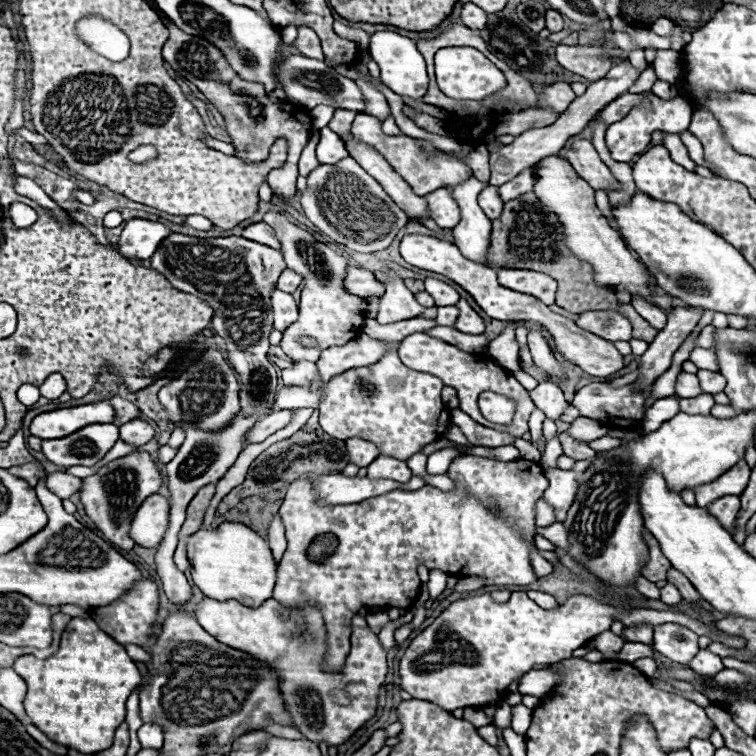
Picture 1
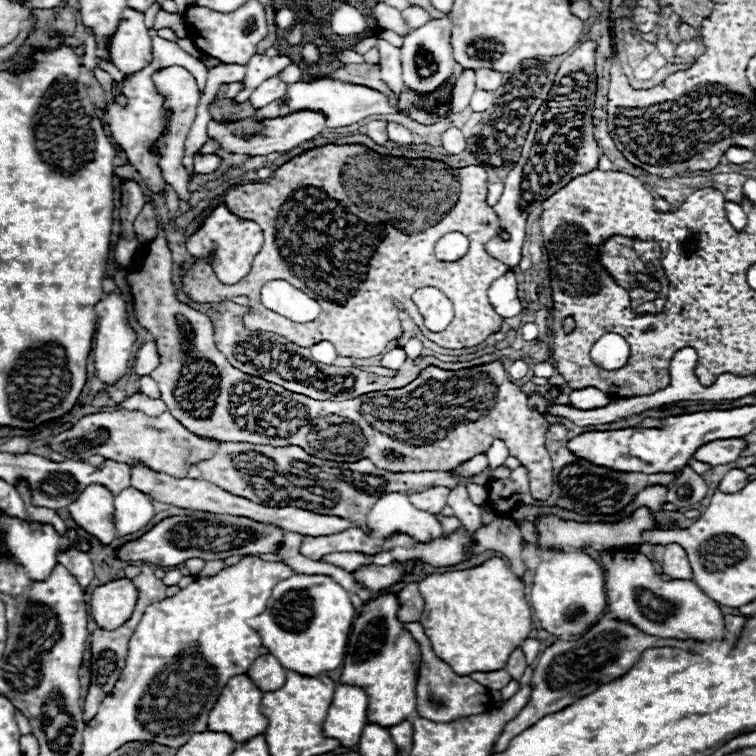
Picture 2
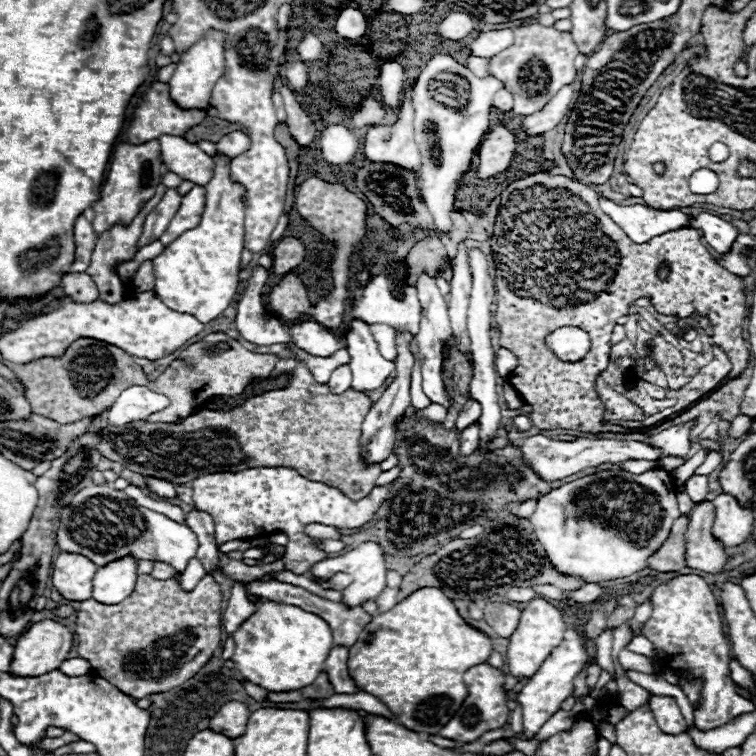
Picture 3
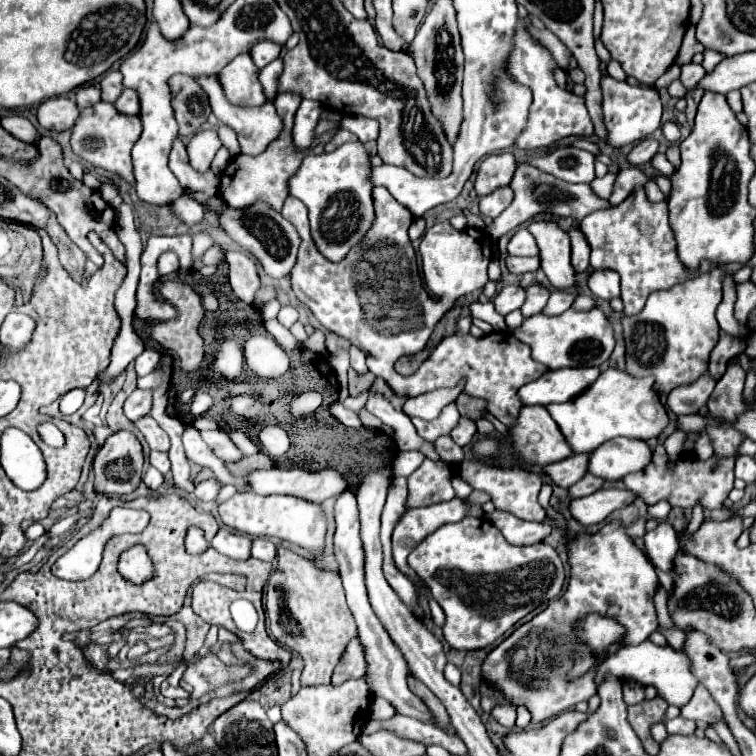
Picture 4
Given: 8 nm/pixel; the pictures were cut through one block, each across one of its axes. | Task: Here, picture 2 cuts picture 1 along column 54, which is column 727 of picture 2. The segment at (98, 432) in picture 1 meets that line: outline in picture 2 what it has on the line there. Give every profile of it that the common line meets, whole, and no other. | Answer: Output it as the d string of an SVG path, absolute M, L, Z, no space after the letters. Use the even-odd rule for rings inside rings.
M728 438L728 440L714 440L704 446L700 446L694 452L694 458L700 462L706 462L710 466L730 464L742 456L742 450L748 448L748 442L744 438Z

